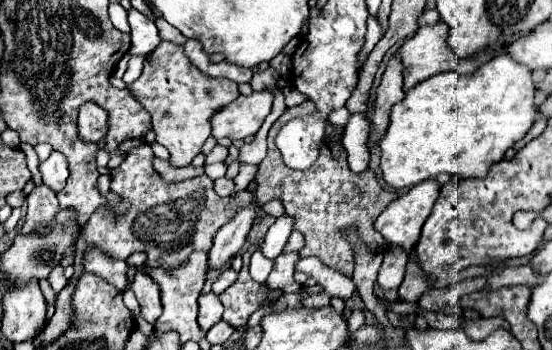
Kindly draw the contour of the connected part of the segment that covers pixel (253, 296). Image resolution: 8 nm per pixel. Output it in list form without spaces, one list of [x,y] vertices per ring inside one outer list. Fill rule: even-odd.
[[[251,248],[243,254],[243,270],[239,272],[239,278],[219,296],[225,306],[223,320],[239,332],[245,330],[245,322],[255,310],[261,308],[265,300],[283,296],[283,290],[271,290],[265,284],[259,284],[249,276],[251,254],[253,254]]]

